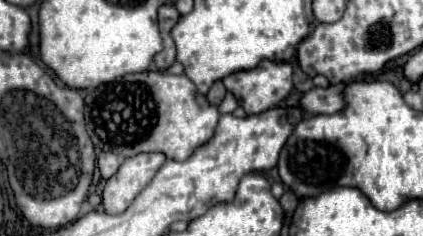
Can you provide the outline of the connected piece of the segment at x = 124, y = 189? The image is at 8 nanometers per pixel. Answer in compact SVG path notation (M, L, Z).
M139 153L121 163L119 171L107 179L103 189L103 209L109 215L123 213L131 201L149 185L159 167L163 165L165 155L161 153Z

